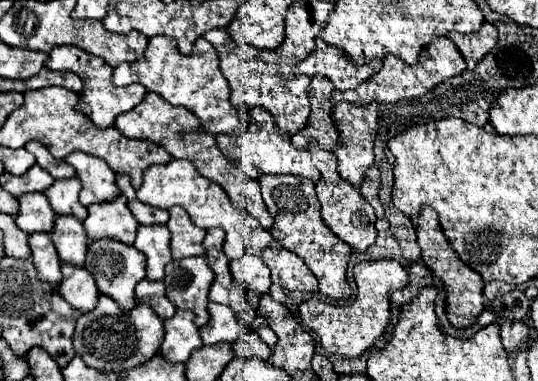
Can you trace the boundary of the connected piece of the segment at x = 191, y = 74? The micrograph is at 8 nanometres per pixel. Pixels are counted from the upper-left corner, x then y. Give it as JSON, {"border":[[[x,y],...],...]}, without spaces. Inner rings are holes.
{"border":[[[152,36],[142,60],[120,64],[114,70],[116,86],[128,86],[132,82],[140,82],[148,92],[160,94],[174,106],[188,108],[212,134],[232,134],[242,128],[238,110],[230,102],[230,84],[220,72],[220,54],[204,38],[198,38],[194,52],[190,56],[184,56],[178,52],[176,42],[170,36]]]}

